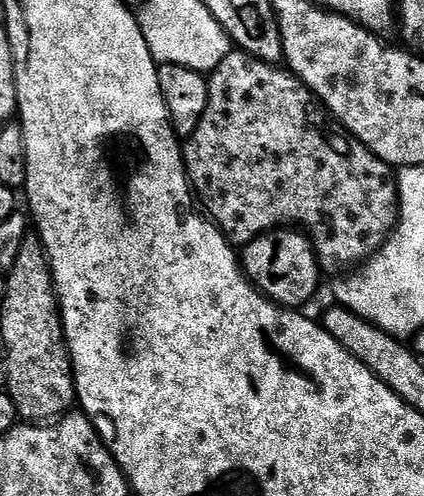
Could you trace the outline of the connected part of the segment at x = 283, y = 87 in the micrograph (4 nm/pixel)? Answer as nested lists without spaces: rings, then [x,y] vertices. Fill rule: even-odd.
[[[230,52],[217,69],[208,75],[209,109],[194,129],[198,130],[190,136],[189,143],[186,141],[183,146],[185,169],[189,171],[189,181],[196,197],[200,201],[201,198],[205,201],[204,209],[207,211],[208,217],[216,222],[217,227],[234,244],[248,244],[257,238],[262,238],[265,234],[277,232],[282,228],[296,228],[309,235],[313,249],[316,250],[317,257],[322,267],[325,268],[343,265],[345,250],[369,250],[368,252],[380,250],[382,245],[388,242],[389,235],[395,229],[394,167],[388,166],[386,162],[380,162],[362,142],[358,142],[344,129],[337,128],[333,134],[334,123],[331,121],[329,111],[321,103],[321,99],[301,83],[301,79],[296,73],[288,74],[287,71],[280,70],[281,68],[280,65],[264,62],[244,52]]]

